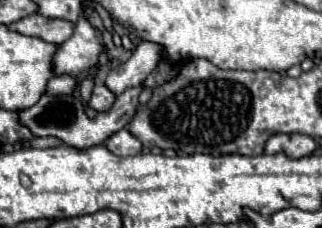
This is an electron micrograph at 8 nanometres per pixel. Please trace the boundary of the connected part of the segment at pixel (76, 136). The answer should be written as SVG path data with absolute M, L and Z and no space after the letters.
M141 85L135 89L127 89L125 93L121 93L113 107L109 111L97 113L95 119L89 119L85 113L85 105L79 101L79 97L73 95L49 95L43 93L41 99L33 105L27 107L23 111L17 113L17 119L23 127L29 127L33 137L57 137L61 143L69 145L69 147L77 147L77 149L89 149L93 145L103 145L105 139L109 139L109 135L115 135L117 131L125 129L131 121L131 117L135 115L135 109L139 105L139 91Z

